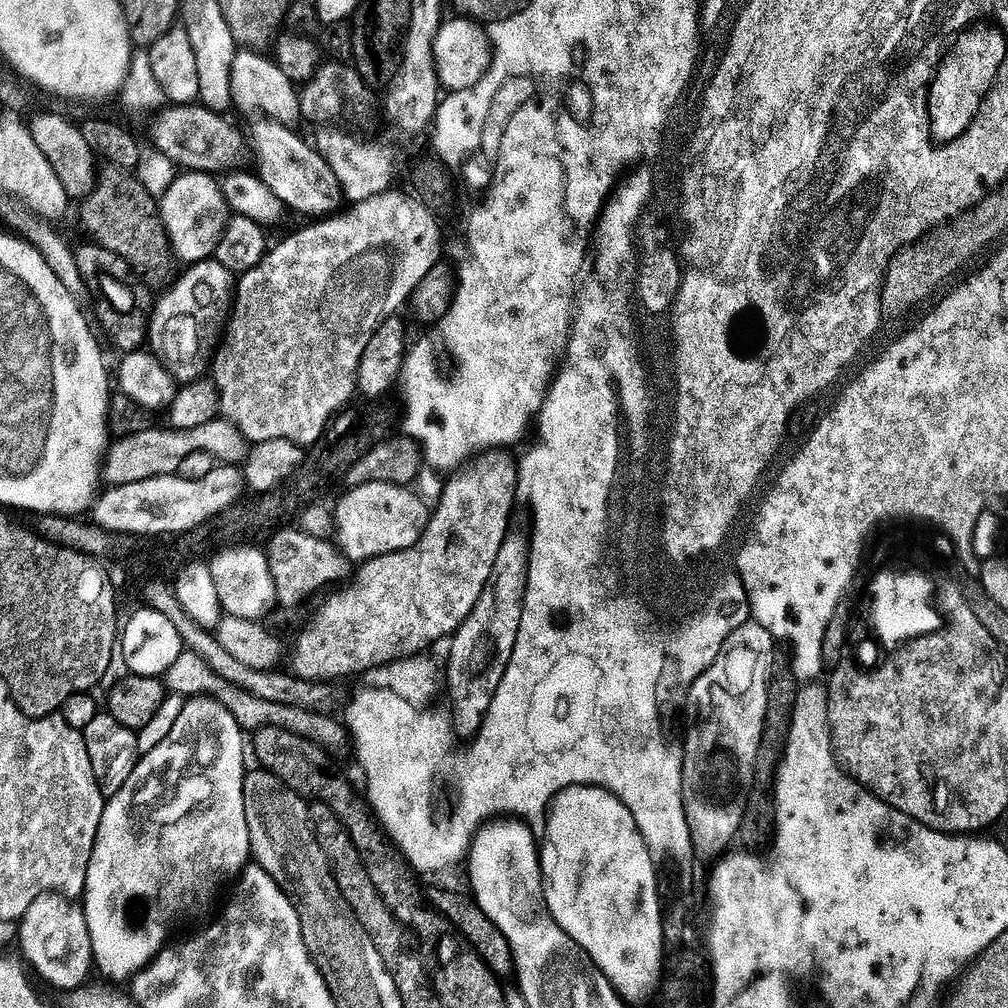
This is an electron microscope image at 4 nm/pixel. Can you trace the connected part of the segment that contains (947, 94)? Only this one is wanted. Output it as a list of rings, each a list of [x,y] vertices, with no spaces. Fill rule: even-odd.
[[[976,28],[972,34],[962,34],[956,40],[958,48],[952,56],[940,56],[939,59],[932,60],[934,70],[940,74],[940,82],[934,84],[930,115],[934,116],[934,132],[942,140],[954,138],[962,130],[966,136],[972,130],[984,106],[983,96],[992,96],[990,82],[998,79],[996,67],[1000,65],[998,52],[991,48],[994,37],[990,29]]]

